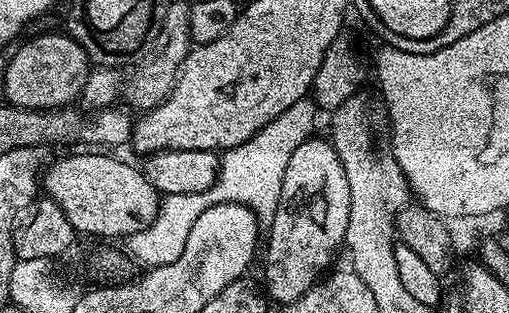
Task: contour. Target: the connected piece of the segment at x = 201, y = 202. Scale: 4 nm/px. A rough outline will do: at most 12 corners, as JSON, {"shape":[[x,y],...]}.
{"shape":[[301,104],[224,149],[217,181],[161,216],[158,268],[183,254],[197,208],[242,204],[269,225],[301,145]]}

